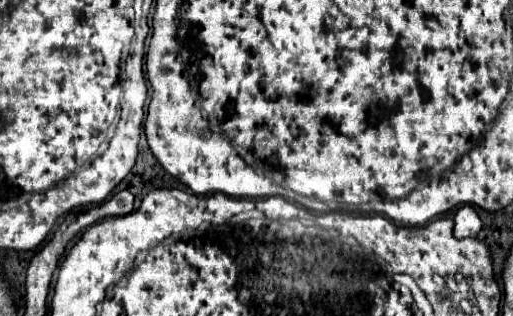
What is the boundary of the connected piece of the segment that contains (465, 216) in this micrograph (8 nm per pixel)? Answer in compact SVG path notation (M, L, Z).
M463 205L455 213L455 237L465 239L465 237L475 237L481 231L481 219L477 217L475 209L469 205Z

